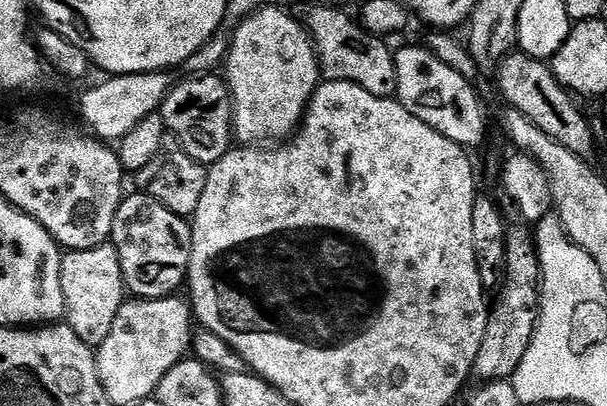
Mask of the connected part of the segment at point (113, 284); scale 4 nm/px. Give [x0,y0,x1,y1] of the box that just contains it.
[60,242,126,345]

